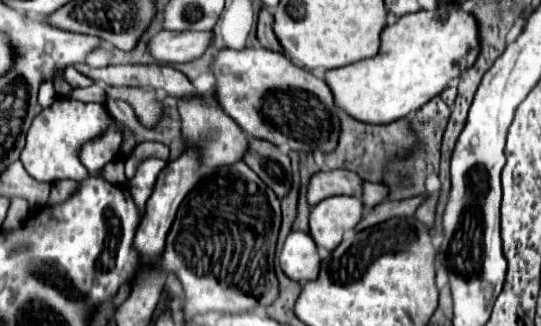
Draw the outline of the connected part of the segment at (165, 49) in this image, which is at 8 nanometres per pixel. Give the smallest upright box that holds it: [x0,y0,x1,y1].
[147,31,209,63]

